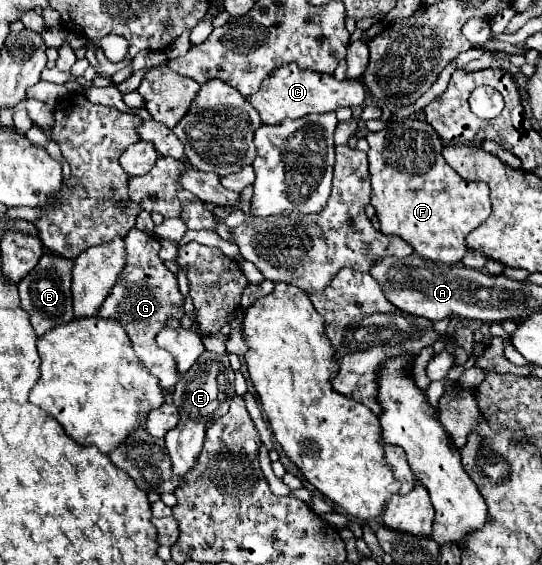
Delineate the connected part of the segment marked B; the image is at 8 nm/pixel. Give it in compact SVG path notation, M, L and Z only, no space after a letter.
M42 256L40 262L32 268L32 272L28 272L20 284L20 300L22 300L22 308L30 314L30 322L32 328L36 330L38 336L46 334L48 330L52 330L58 324L66 324L74 318L72 312L72 292L70 292L70 282L72 282L72 260L70 258L62 258L62 256Z

